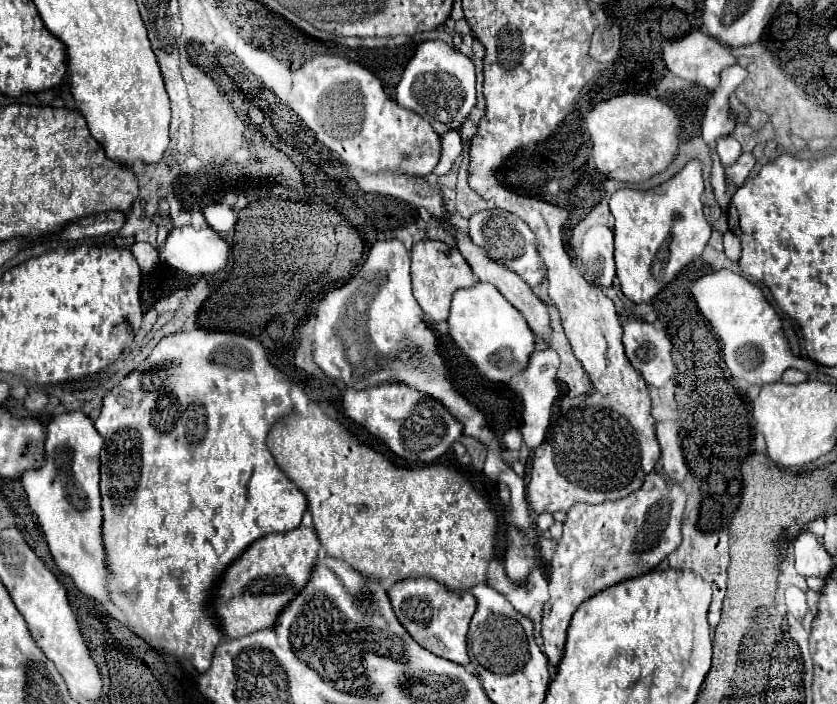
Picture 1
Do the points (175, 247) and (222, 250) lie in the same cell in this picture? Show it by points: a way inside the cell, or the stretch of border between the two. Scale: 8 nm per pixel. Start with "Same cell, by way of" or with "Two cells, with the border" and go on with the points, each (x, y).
Same cell, by way of (198, 252)

